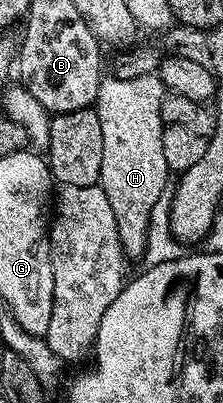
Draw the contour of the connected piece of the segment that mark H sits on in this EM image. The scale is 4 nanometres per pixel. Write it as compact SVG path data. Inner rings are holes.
M155 73L142 75L136 79L108 75L100 82L100 91L94 106L98 119L102 119L102 171L99 186L104 190L106 199L110 199L110 207L118 223L118 239L124 248L125 258L128 259L143 258L147 254L148 231L158 209L156 204L159 203L160 196L168 185L168 177L170 178L166 154L162 151L165 123L160 114L160 102L165 96L164 81Z

